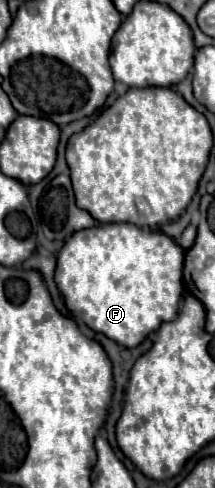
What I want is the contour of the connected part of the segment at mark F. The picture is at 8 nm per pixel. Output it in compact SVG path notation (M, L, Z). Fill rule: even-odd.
M98 224L66 240L58 254L54 282L72 316L78 316L90 330L108 336L116 344L134 348L160 324L176 318L182 298L182 264L184 250L166 234L134 224Z

